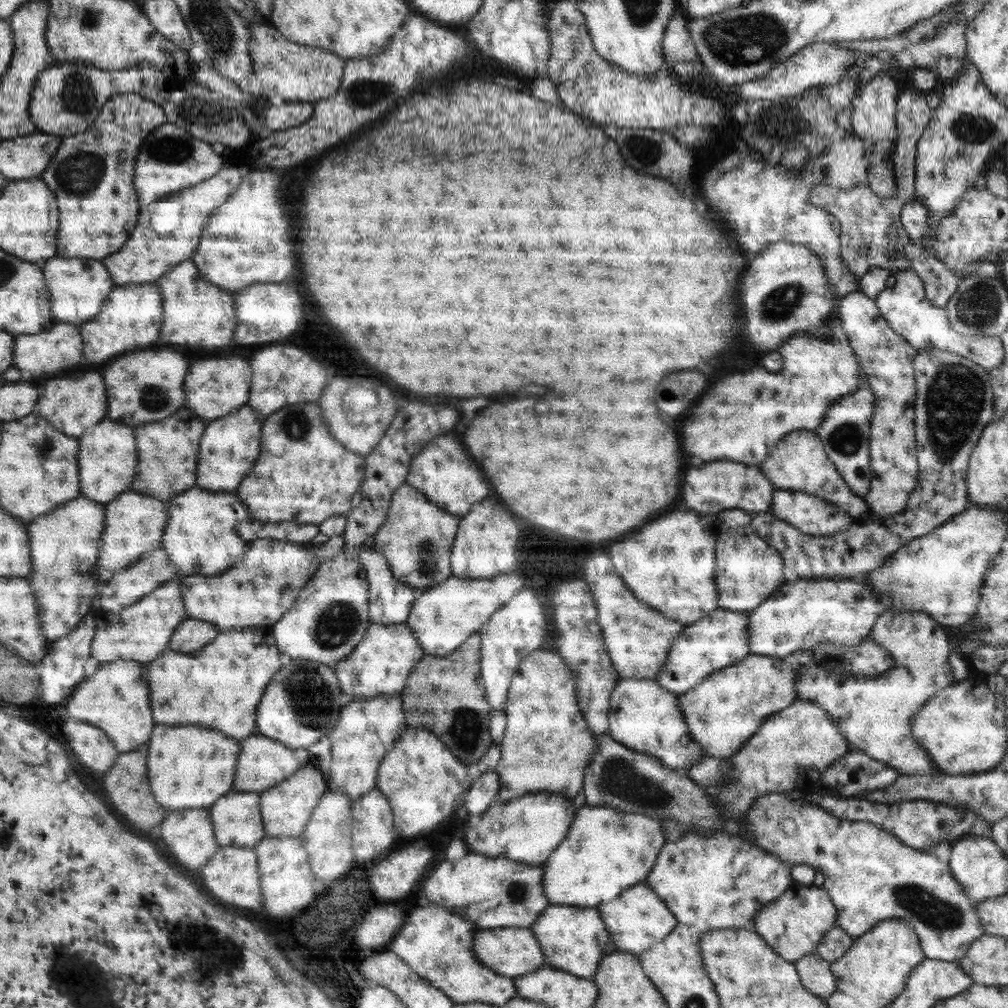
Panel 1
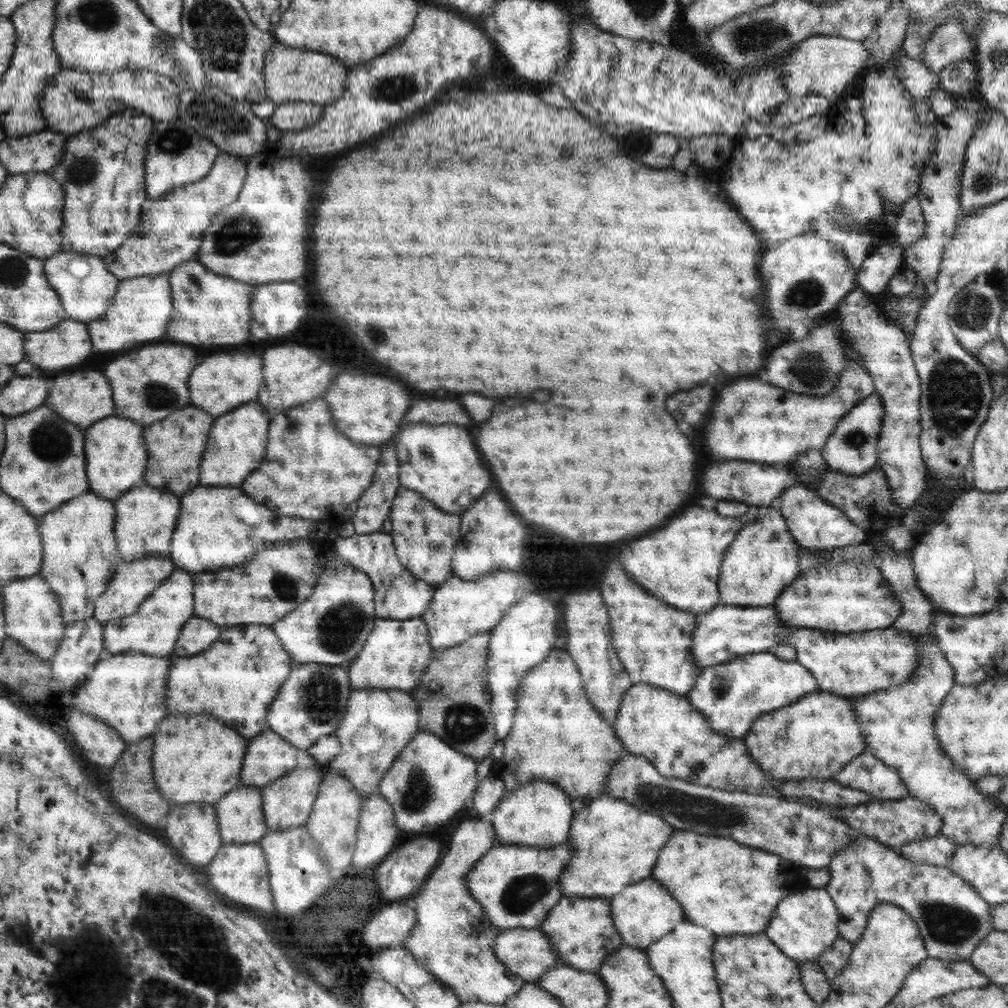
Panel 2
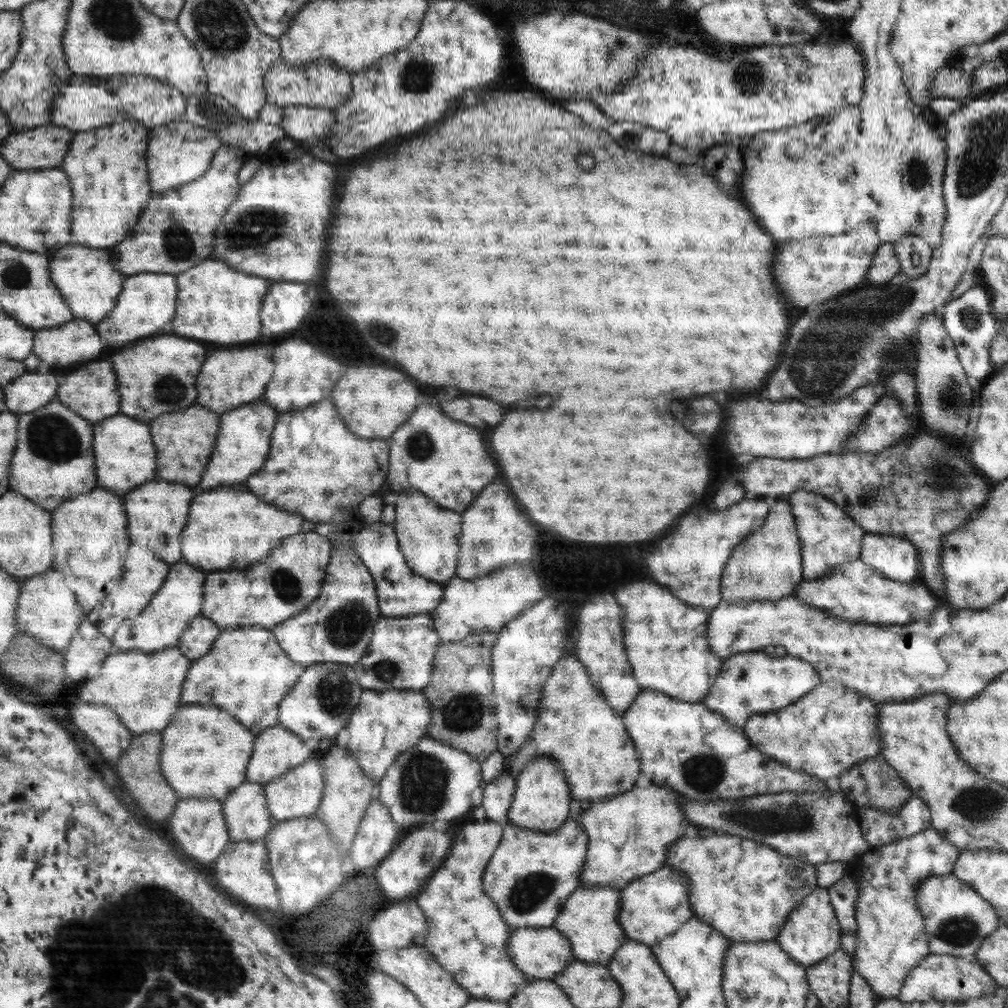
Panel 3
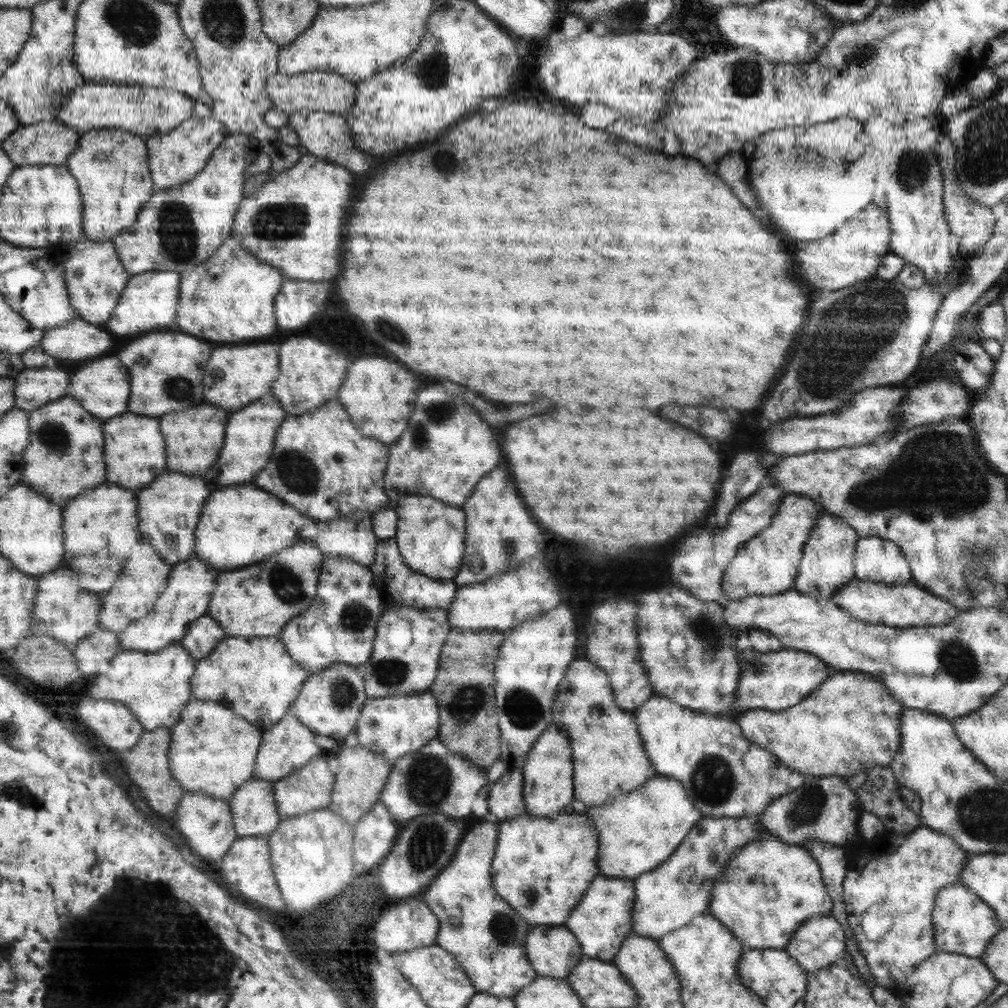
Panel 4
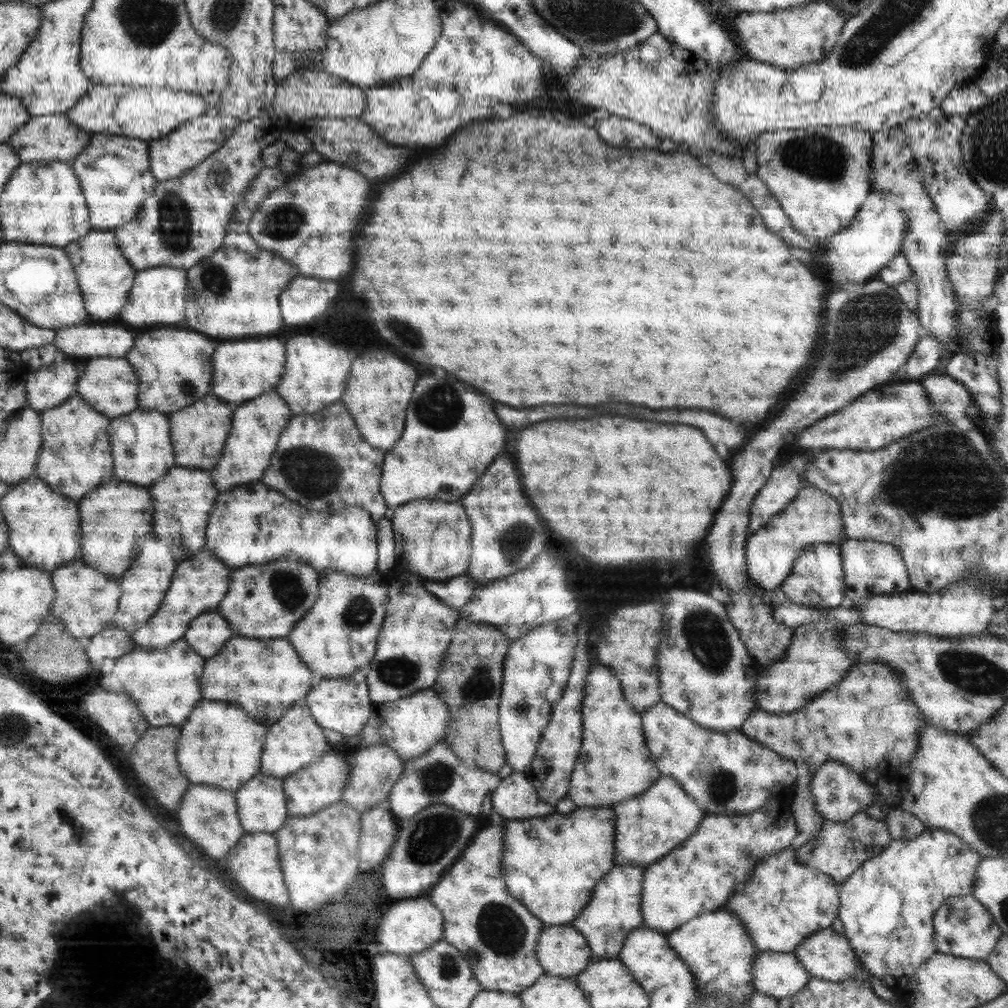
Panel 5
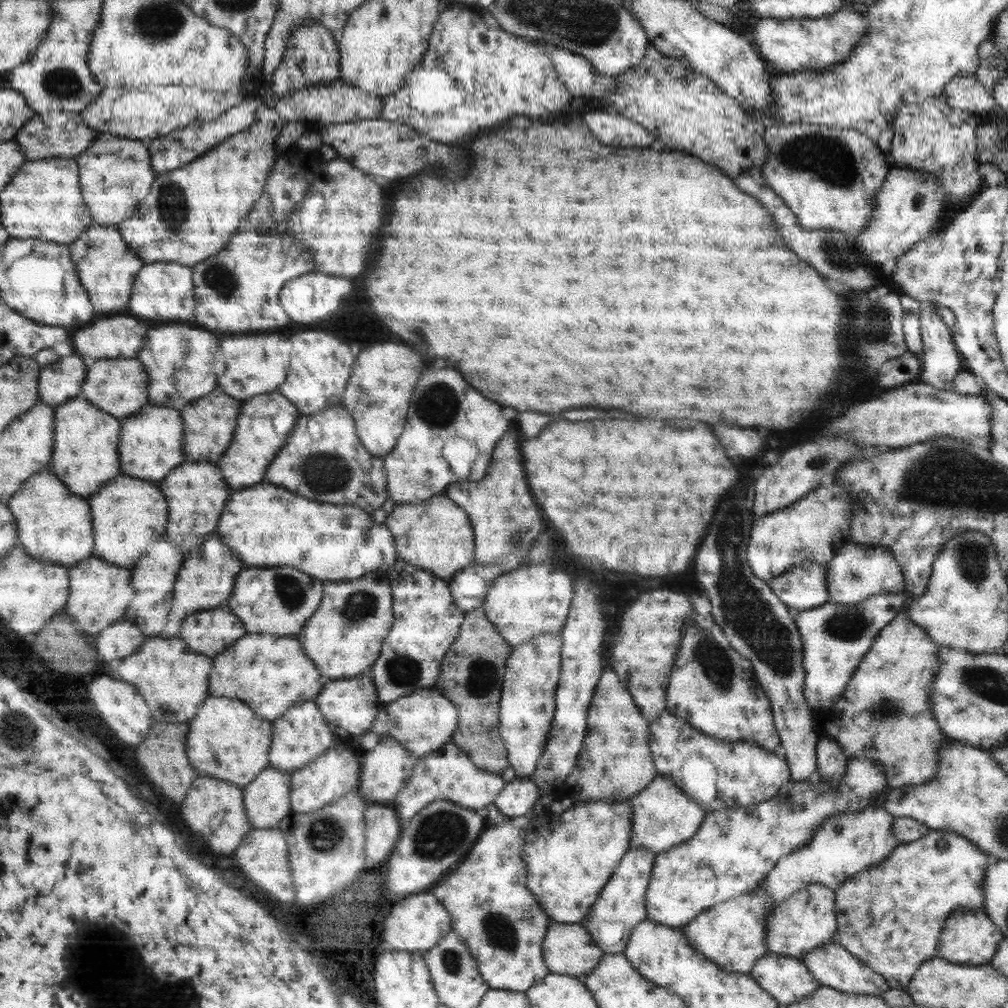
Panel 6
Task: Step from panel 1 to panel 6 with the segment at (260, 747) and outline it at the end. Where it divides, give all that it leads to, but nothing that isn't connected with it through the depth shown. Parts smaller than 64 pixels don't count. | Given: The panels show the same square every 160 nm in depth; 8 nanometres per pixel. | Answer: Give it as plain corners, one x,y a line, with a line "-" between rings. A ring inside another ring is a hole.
301,701
301,704
291,706
279,718
272,720
270,725
271,738
267,760
268,766
275,770
288,773
296,771
336,744
337,737
332,727
321,716
313,701

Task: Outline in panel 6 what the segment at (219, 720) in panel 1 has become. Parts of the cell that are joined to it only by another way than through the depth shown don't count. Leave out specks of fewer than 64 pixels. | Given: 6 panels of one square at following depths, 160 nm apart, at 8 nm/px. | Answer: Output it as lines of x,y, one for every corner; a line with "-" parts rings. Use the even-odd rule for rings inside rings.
244,632
213,658
208,694
242,700
257,716
271,722
295,702
313,701
322,687
319,677
317,668
309,658
305,658
297,640

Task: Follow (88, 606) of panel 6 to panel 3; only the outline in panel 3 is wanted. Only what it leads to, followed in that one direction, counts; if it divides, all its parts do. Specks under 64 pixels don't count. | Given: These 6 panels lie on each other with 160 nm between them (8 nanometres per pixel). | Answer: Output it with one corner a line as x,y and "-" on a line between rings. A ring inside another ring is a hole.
50,568
41,574
20,580
18,583
18,599
15,609
17,628
19,632
31,635
47,648
64,653
75,629
84,617
72,592
68,586
65,586
60,572

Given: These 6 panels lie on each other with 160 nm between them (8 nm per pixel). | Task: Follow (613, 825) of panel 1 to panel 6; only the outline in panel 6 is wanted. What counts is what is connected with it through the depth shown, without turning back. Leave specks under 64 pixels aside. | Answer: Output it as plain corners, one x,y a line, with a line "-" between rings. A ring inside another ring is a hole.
657,776
651,779
636,795
630,799
631,835
629,835
629,850
637,847
654,855
678,846
696,834
707,811
695,804
682,790
673,784
669,777

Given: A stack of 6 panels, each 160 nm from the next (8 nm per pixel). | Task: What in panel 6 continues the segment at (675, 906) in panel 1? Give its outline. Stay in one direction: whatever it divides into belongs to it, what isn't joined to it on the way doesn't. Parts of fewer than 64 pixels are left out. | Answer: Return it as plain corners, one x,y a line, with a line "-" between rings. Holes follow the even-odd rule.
813,884
797,889
793,895
779,900
766,916
766,949
778,955
802,960
804,954
807,954
810,950
834,940
837,926
834,913
834,896
835,894
831,889

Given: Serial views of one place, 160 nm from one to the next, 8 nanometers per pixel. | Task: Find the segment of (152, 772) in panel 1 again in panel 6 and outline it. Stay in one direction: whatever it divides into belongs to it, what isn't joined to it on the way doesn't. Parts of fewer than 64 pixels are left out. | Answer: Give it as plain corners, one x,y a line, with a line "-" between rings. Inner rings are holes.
209,695
189,722
185,754
196,772
225,780
240,788
268,766
271,725
268,720
255,716
242,700

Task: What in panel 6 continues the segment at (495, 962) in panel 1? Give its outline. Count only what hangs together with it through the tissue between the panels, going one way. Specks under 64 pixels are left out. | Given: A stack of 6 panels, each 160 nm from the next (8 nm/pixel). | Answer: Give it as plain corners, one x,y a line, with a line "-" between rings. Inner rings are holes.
551,921
541,941
541,956
549,973
581,979
597,966
602,953
579,923

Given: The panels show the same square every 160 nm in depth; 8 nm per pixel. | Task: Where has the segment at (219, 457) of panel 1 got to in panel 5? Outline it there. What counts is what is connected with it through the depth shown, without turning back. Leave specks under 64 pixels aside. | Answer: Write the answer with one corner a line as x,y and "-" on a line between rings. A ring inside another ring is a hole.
275,392
255,396
253,400
237,405
232,410
233,418
222,448
222,455
217,461
217,466
208,469
213,486
219,492
231,490
233,486
243,482
260,481
276,447
278,436
292,416
285,401

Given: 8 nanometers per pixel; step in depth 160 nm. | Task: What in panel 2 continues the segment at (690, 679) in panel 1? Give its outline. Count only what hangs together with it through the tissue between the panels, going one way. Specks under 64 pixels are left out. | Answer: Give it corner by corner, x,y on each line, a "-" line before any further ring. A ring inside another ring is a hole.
719,602
709,612
695,615
690,653
700,668
726,663
741,655
767,652
771,646
792,646
795,661
815,679
817,689
843,696
861,696
893,688
909,680
918,665
916,642
909,633
895,629
877,629
841,634
817,629
785,627
777,622
773,605
738,607

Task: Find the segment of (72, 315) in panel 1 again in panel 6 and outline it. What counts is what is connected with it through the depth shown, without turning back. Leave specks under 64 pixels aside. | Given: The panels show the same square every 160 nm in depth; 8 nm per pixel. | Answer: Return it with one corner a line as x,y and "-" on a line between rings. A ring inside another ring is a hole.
92,223
89,225
85,232
82,232
75,242
68,243
69,252
81,286
85,289
89,302
92,304
95,312
119,312
125,311
129,300
129,293
132,291
133,280
135,280
137,272
144,265
137,258
137,255
123,242
119,231
117,230
118,224
100,225

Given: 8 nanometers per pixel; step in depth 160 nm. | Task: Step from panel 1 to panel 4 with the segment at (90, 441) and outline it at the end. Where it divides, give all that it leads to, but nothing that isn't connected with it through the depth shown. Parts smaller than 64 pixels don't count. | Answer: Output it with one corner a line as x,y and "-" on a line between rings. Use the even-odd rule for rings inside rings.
129,412
115,415
102,423
105,480
121,488
139,492
166,468
165,445
159,432
156,417
146,417

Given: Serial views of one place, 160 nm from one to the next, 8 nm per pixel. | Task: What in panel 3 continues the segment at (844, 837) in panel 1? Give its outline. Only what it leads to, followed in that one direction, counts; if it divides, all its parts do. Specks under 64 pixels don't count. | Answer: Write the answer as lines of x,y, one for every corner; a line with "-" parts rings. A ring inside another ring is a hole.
953,875
928,876
917,885
915,894
915,904
927,935
929,954
960,955
963,960
974,961
981,941
999,925
990,904
-
843,876
831,887
825,888
831,908
834,910
839,928
839,948
845,952
849,959
853,959
856,945
856,922
854,919
854,906
857,900
857,885
854,877

